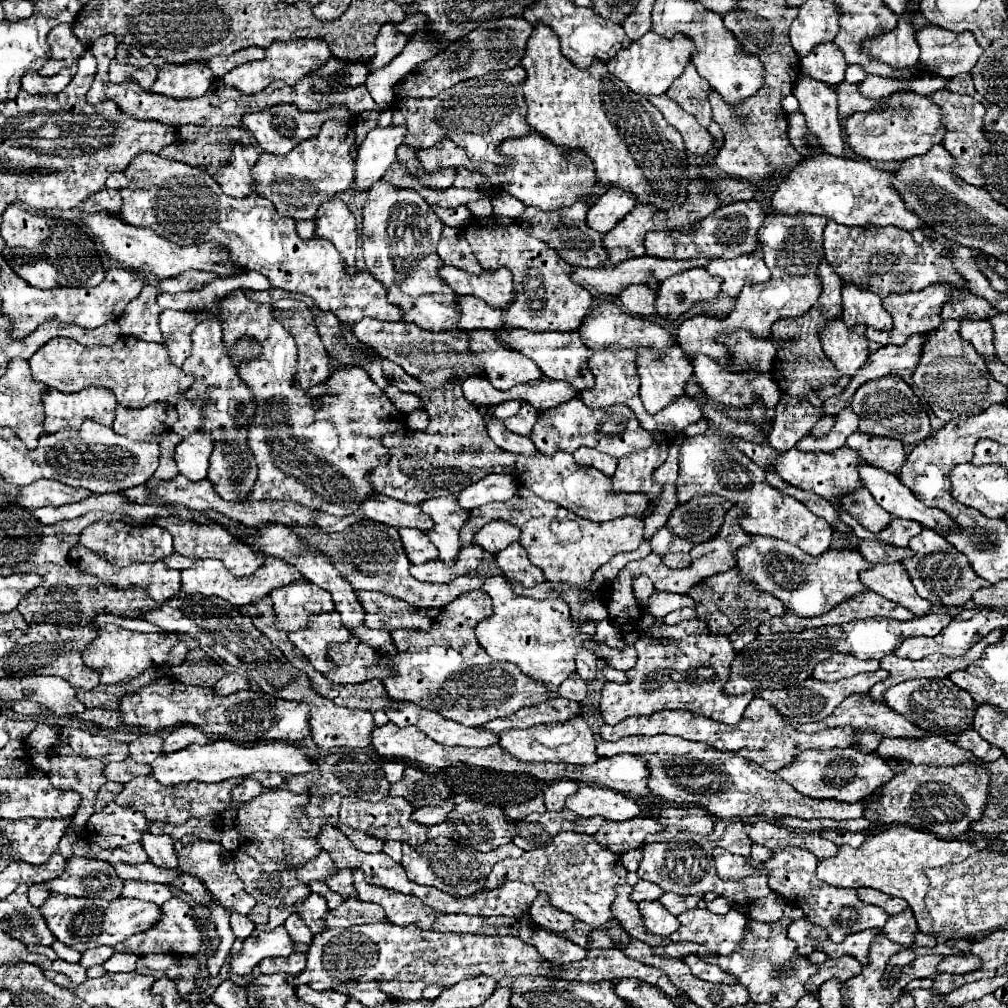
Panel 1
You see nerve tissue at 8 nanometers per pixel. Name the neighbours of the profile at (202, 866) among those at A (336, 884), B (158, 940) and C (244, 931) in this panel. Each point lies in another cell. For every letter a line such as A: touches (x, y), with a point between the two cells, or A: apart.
A: apart
B: apart
C: touches (239, 913)

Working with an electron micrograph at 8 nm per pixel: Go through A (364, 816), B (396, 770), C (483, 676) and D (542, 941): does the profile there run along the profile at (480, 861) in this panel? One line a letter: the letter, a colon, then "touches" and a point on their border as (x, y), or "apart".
A: touches (414, 846)
B: apart
C: apart
D: apart

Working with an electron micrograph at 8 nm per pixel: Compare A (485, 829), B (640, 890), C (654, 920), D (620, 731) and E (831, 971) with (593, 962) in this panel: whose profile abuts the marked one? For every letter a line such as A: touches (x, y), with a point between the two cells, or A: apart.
A: apart
B: apart
C: apart
D: apart
E: apart

